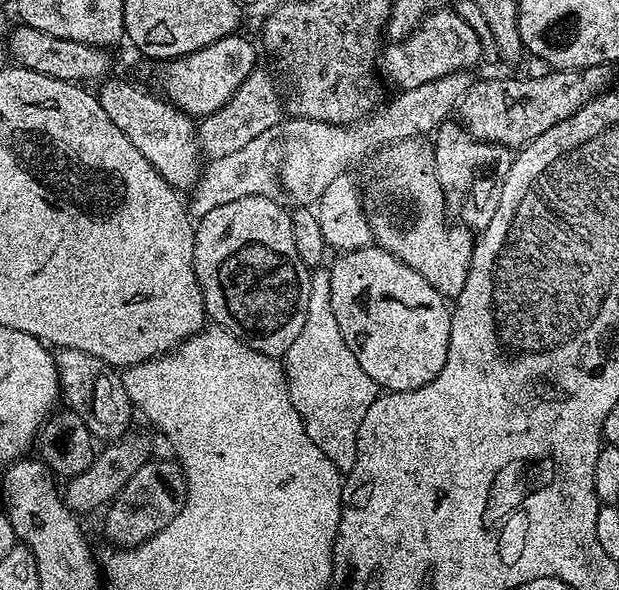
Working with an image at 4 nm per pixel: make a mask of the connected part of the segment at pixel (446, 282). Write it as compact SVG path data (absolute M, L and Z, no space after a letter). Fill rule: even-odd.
M410 138L404 142L396 142L394 146L387 147L382 158L387 167L372 180L371 187L368 190L366 187L365 190L365 209L371 225L374 245L397 256L397 260L409 264L413 272L421 272L421 276L425 276L425 280L429 280L429 284L433 284L433 288L443 298L448 300L458 298L469 276L476 239L472 231L449 221L441 180L437 180L435 151L432 143L423 138Z

